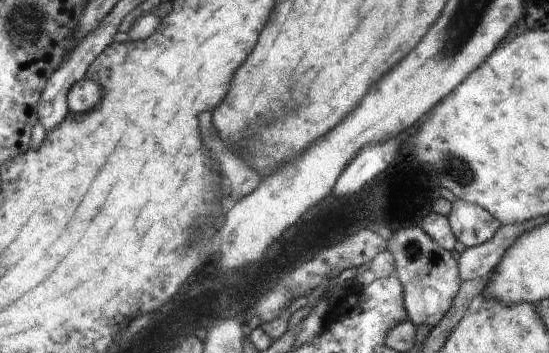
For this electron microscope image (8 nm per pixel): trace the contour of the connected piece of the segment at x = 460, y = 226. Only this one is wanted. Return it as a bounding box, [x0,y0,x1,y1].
[447,199,501,247]

